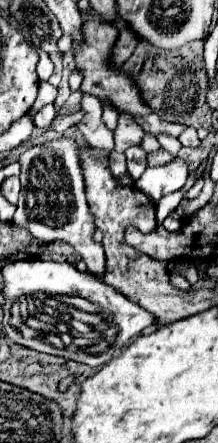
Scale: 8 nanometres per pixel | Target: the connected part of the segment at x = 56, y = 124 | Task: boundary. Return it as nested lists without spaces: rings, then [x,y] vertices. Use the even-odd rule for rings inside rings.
[[[83,110],[72,114],[72,115],[58,115],[53,120],[53,123],[49,127],[51,130],[56,130],[58,133],[63,133],[67,130],[71,125],[78,123],[85,116],[85,112]]]

